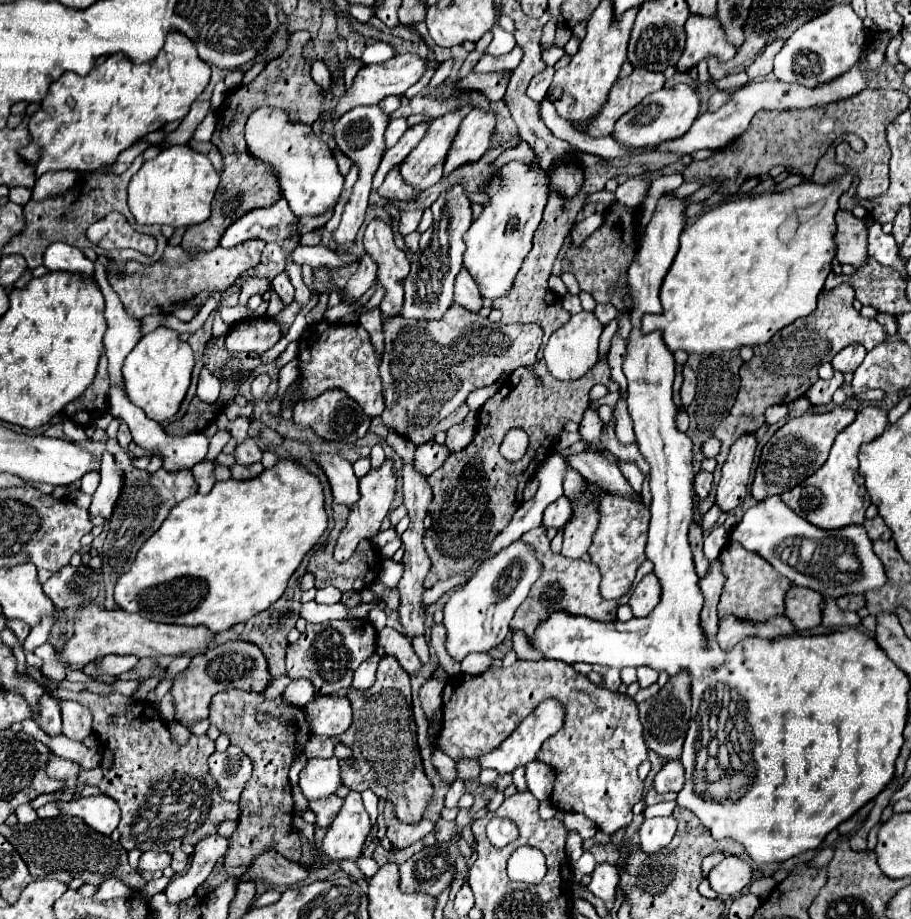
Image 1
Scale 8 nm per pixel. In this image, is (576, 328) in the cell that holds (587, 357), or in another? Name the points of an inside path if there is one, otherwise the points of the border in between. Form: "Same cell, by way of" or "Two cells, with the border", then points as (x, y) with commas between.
Same cell, by way of (582, 343)

